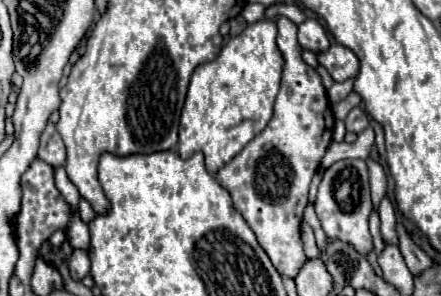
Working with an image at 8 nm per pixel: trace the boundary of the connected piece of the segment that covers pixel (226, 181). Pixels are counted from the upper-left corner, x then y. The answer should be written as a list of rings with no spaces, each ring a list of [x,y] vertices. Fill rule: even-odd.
[[[281,16],[277,28],[277,44],[285,56],[285,70],[273,118],[267,128],[243,148],[241,154],[215,174],[215,178],[225,190],[229,190],[235,208],[255,232],[273,266],[281,272],[281,276],[293,280],[307,262],[301,240],[303,210],[309,202],[311,178],[319,170],[325,150],[331,144],[335,118],[321,76],[301,58],[297,26],[289,18]]]

